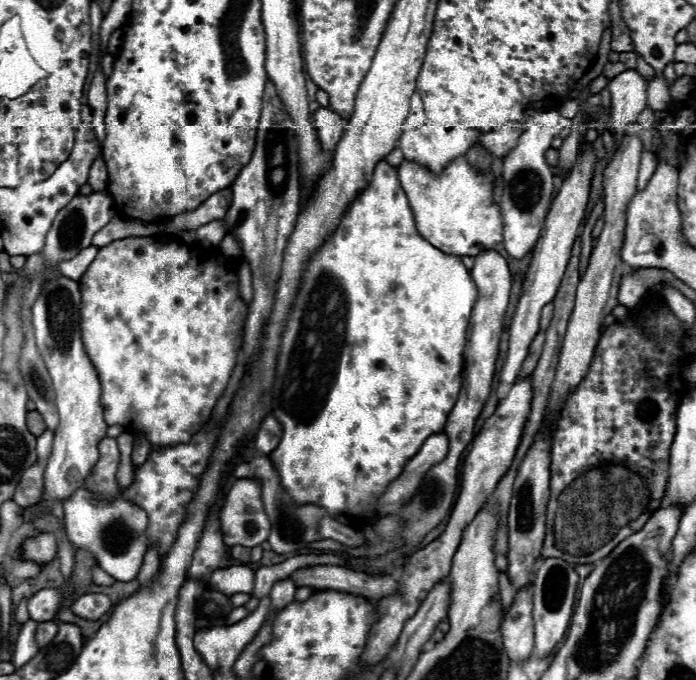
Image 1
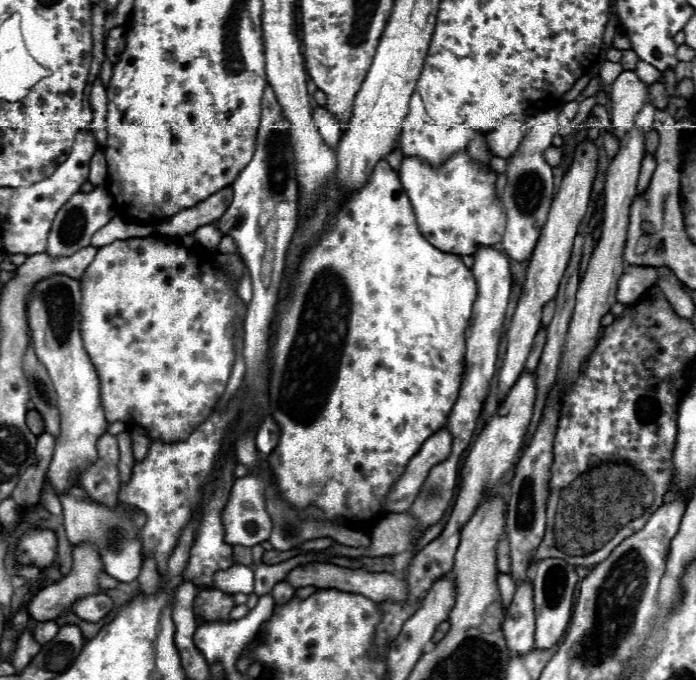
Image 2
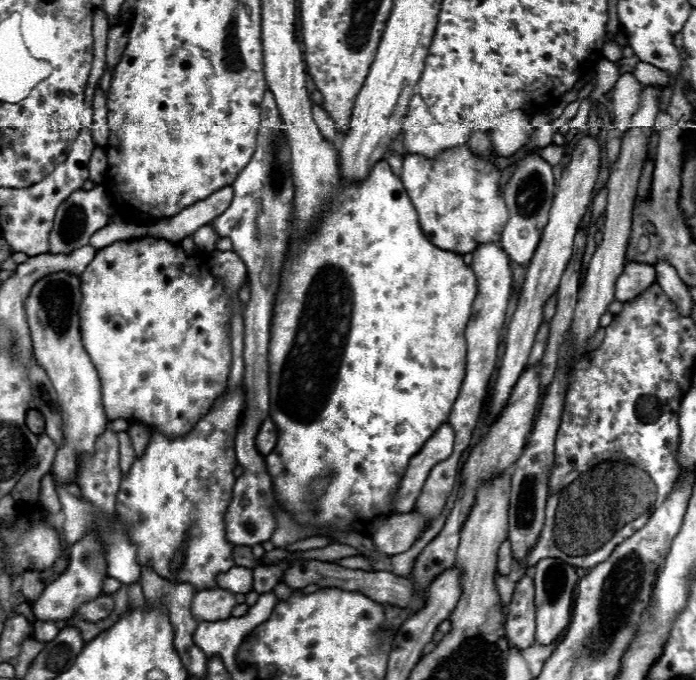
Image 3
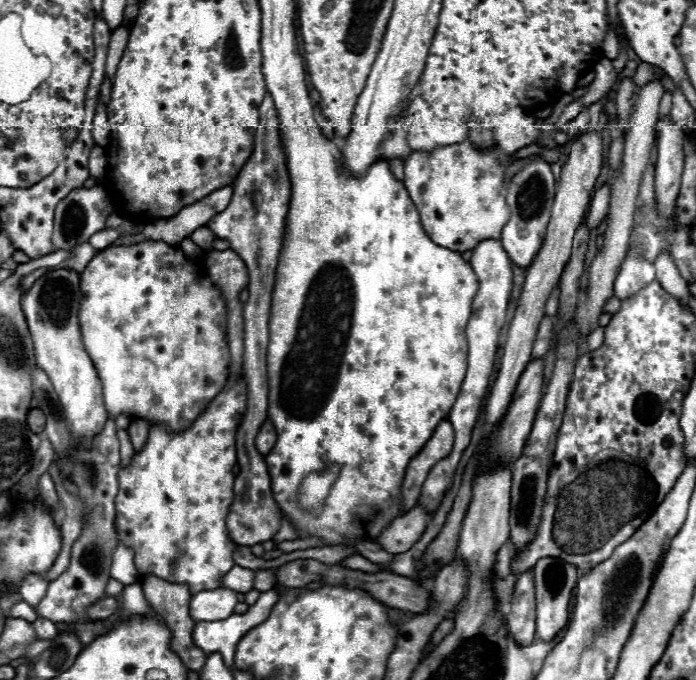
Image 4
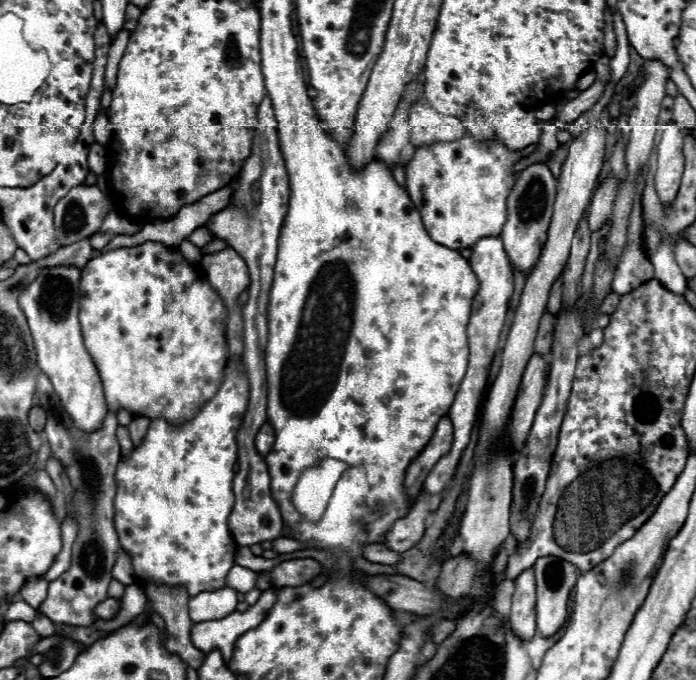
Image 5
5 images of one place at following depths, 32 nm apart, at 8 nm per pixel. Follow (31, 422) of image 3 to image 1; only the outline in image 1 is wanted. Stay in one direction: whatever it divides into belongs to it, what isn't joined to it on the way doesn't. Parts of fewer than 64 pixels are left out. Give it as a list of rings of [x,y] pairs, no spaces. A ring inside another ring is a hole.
[[[28,412],[26,424],[28,424],[30,434],[34,434],[34,436],[40,436],[46,430],[46,424],[44,424],[44,420],[42,420],[42,416],[38,412]]]

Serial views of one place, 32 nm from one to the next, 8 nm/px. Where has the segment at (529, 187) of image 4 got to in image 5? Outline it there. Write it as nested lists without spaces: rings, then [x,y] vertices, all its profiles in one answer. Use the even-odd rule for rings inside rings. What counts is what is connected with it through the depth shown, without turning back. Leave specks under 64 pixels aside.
[[[544,162],[532,164],[522,170],[508,194],[508,222],[502,228],[502,244],[514,268],[528,274],[536,264],[540,250],[546,242],[546,230],[552,218],[552,206],[556,200],[556,178]]]

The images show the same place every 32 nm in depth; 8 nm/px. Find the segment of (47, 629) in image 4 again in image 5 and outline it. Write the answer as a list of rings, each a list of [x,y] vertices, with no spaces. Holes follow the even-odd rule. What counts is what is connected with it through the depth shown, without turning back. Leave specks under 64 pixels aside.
[[[42,614],[36,616],[36,620],[32,622],[32,626],[34,626],[34,630],[38,630],[38,636],[40,636],[40,638],[56,636],[56,626],[54,626],[54,622],[48,620],[48,618],[42,616]]]

